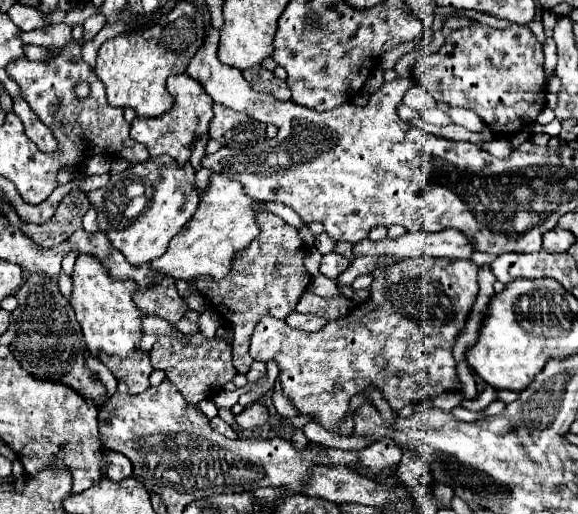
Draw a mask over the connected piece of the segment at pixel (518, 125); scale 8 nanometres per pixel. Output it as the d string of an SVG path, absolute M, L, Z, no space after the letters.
M473 21L471 25L467 27L461 27L461 29L455 29L451 31L447 37L445 37L445 45L433 53L433 55L423 55L421 59L417 59L413 71L411 71L411 77L415 79L415 83L423 85L425 91L429 91L433 95L433 99L437 103L447 103L449 107L465 107L465 109L471 109L475 111L493 131L519 131L519 129L529 129L533 123L535 123L535 117L545 109L547 105L547 77L543 73L543 45L535 39L535 35L531 33L531 29L527 25L511 25L507 29L493 29L493 27L487 27L487 25L481 25L477 21Z

